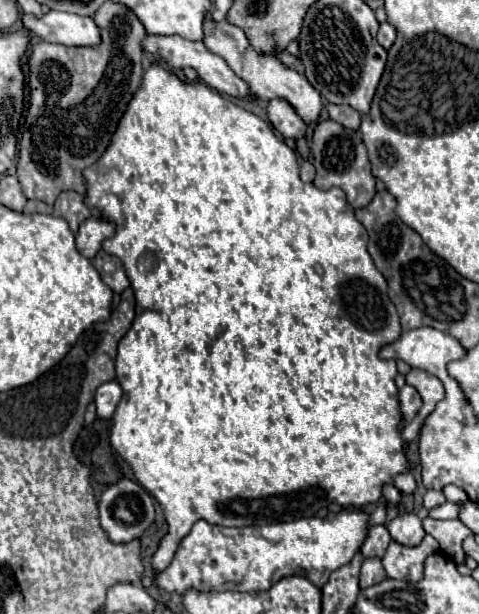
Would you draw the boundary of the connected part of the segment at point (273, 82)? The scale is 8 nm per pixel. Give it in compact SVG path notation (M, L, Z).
M206 19L206 23L204 23L204 45L212 53L220 55L232 67L232 71L242 81L248 83L250 95L254 95L254 97L258 97L262 101L272 101L272 99L288 101L296 109L296 113L302 117L302 121L306 125L312 125L312 123L316 123L320 119L324 103L322 103L322 97L318 95L318 91L308 83L308 79L302 73L298 73L296 69L286 67L274 55L256 53L250 47L250 43L248 43L248 39L246 39L246 35L244 35L244 31L240 27L234 27L228 21L212 23L210 19Z

